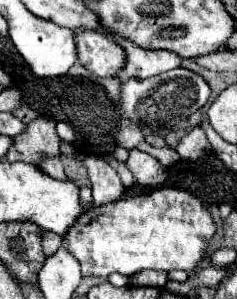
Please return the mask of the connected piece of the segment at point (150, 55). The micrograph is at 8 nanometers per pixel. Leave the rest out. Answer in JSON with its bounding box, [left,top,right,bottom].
[107,33,181,79]

